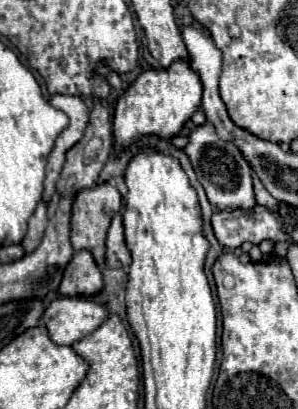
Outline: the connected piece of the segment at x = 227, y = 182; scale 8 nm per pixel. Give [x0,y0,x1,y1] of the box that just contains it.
[185,124,257,214]

